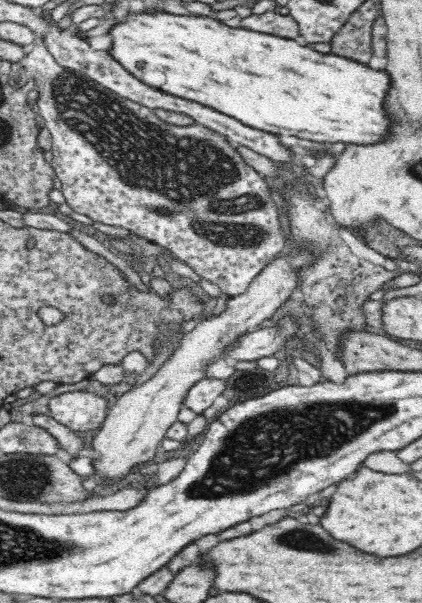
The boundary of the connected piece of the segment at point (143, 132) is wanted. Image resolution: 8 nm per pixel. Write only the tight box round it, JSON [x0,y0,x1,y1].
[20,38,289,296]

